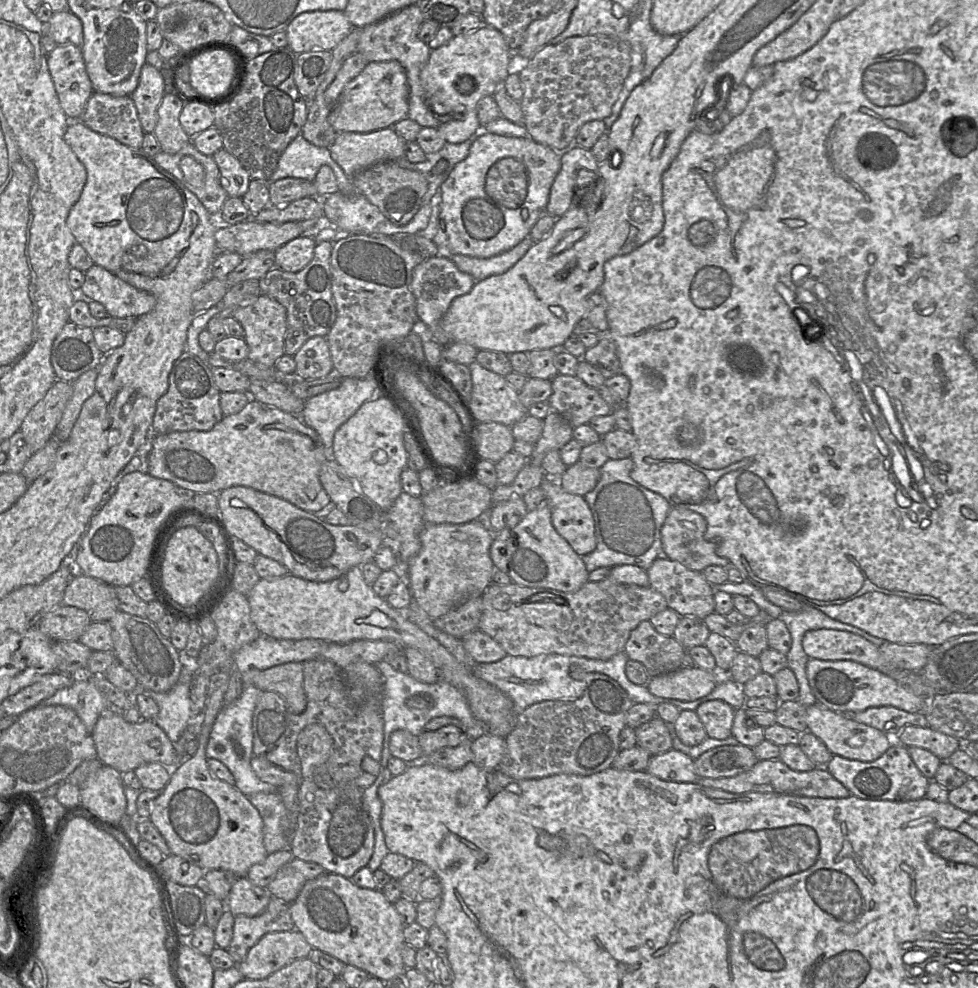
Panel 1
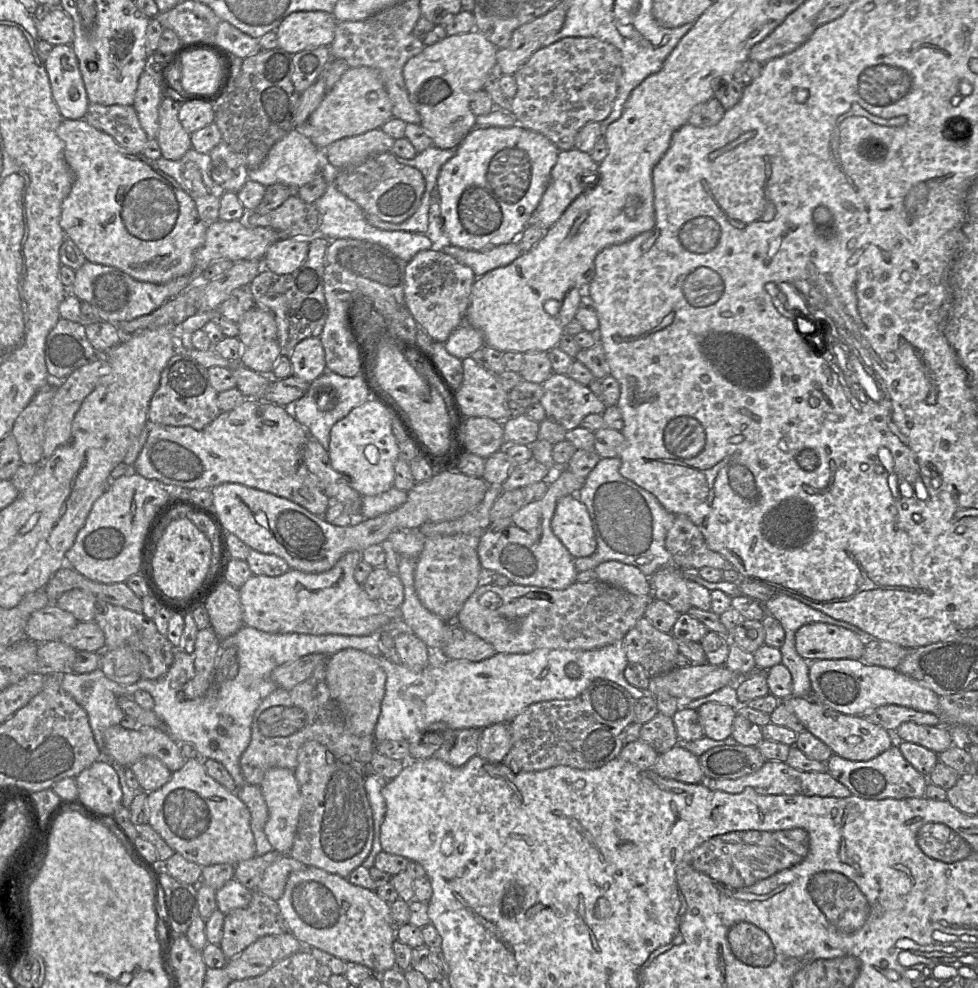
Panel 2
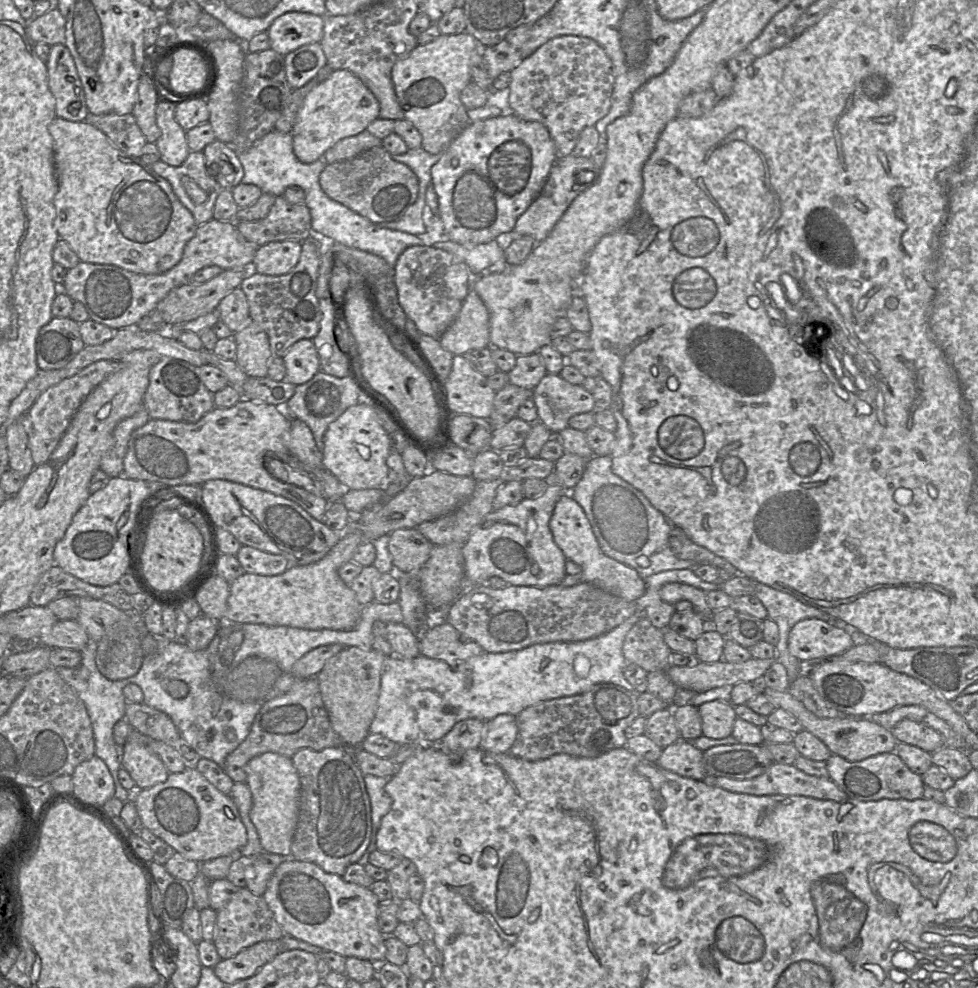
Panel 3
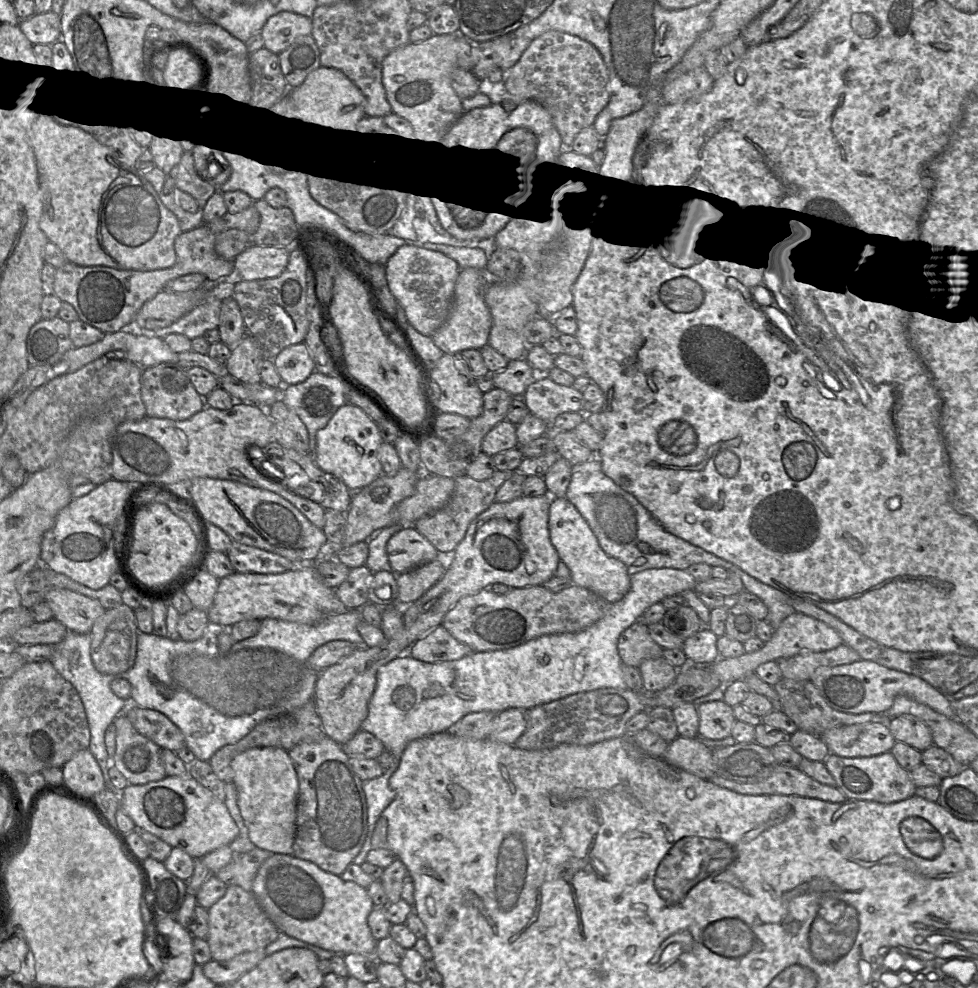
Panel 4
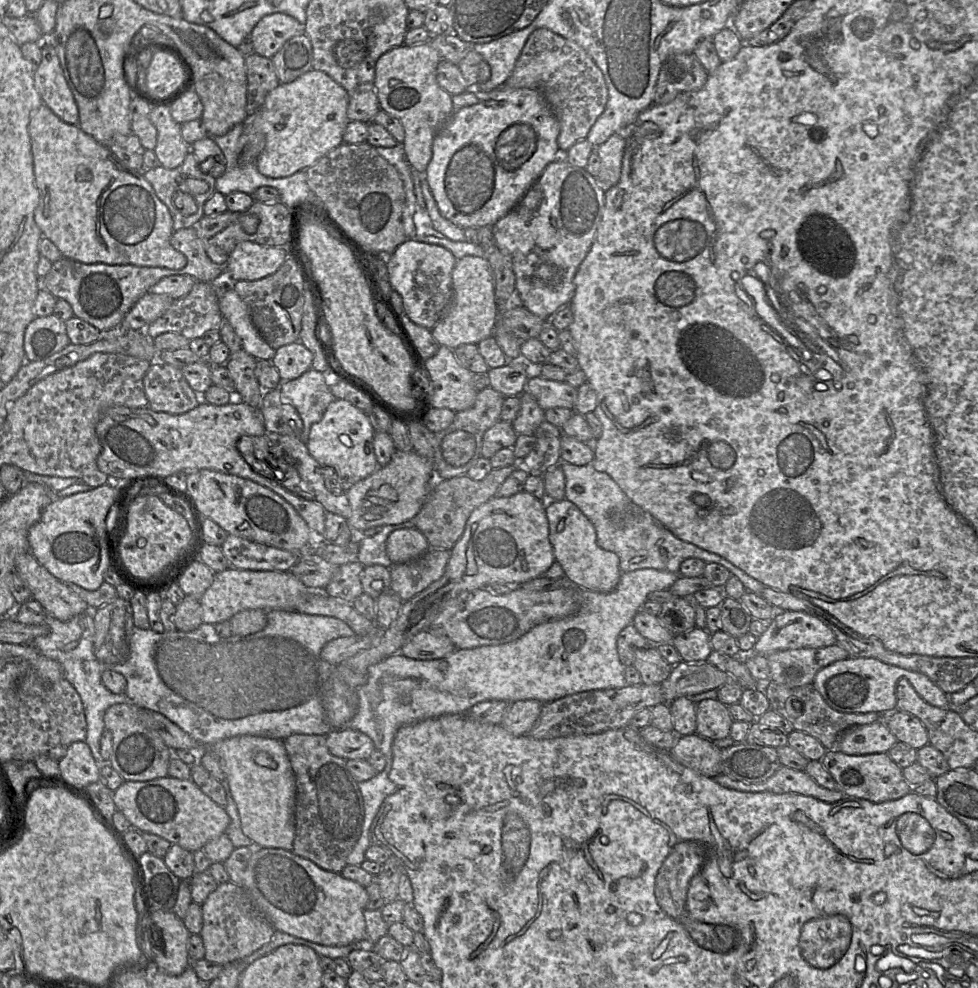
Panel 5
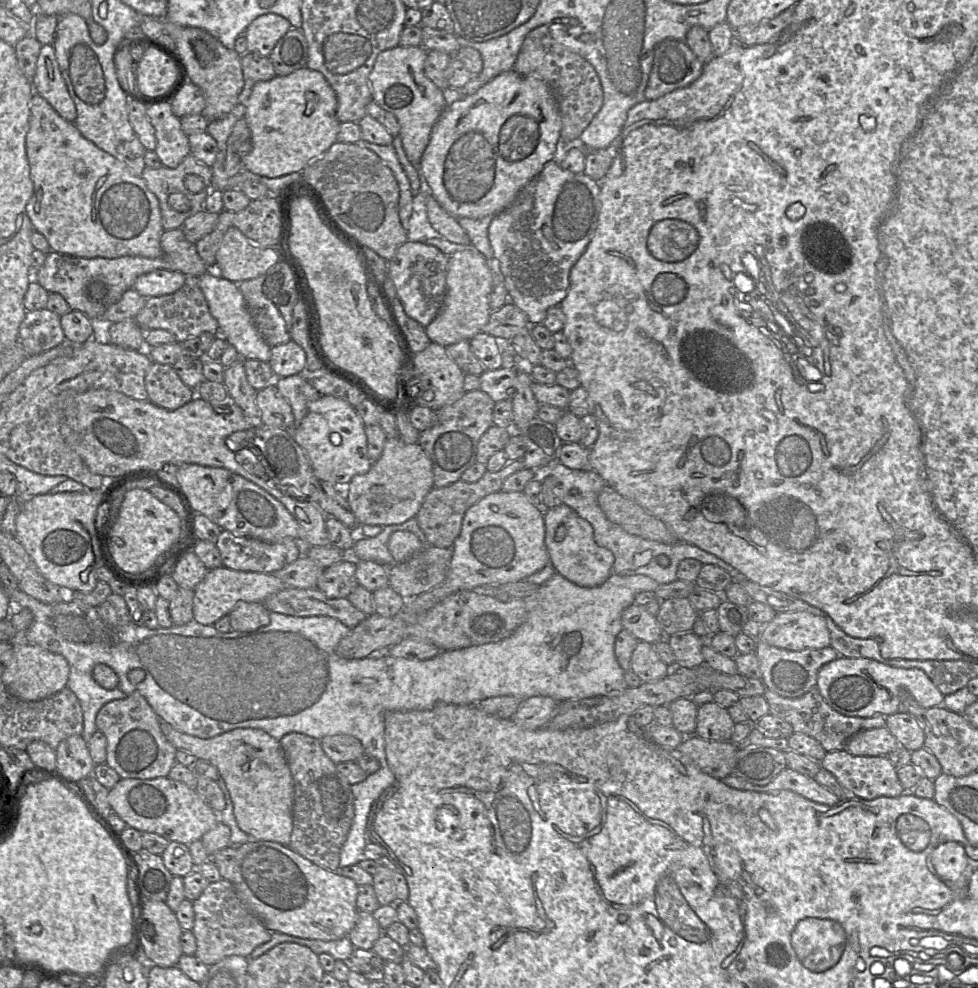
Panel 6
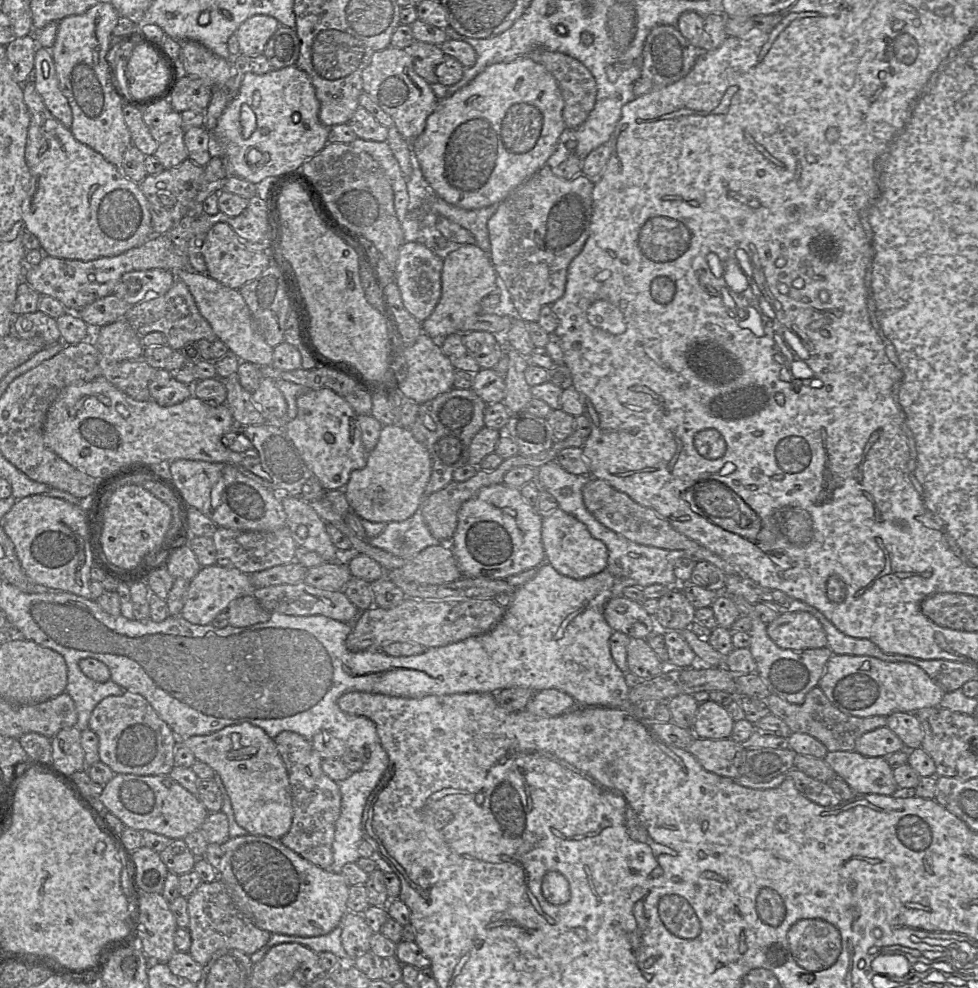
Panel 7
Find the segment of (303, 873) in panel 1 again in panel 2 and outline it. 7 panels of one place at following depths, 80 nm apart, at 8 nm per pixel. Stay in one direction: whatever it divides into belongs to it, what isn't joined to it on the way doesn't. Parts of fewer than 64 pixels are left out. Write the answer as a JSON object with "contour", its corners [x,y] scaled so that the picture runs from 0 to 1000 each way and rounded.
{"contour":[[[288,865],[273,878],[262,901],[283,912],[289,906],[297,886],[313,878],[314,876],[297,865]]]}

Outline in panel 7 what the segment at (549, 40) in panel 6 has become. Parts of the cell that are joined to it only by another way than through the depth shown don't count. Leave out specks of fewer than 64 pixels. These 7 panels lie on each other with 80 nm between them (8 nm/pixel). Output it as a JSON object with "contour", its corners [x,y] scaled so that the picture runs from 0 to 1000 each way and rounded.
{"contour":[[[547,50],[538,57],[554,65],[569,80],[577,101],[575,115],[579,130],[588,132],[595,127],[609,103],[610,86],[605,74],[590,60],[573,53]]]}

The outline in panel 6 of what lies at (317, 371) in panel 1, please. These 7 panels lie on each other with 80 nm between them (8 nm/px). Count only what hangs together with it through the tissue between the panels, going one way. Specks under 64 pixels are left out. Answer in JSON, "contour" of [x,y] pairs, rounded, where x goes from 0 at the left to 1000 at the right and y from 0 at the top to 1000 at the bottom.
{"contour":[[[297,344],[278,351],[275,367],[282,381],[293,382],[311,376],[313,357],[311,353]]]}

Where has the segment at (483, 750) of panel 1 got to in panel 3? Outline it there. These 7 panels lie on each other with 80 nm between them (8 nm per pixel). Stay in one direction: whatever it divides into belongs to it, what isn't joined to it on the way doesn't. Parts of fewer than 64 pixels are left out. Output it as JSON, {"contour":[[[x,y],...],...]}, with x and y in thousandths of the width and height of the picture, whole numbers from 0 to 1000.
{"contour":[[[511,723],[496,732],[490,757],[504,762],[520,761],[530,743],[528,725]]]}

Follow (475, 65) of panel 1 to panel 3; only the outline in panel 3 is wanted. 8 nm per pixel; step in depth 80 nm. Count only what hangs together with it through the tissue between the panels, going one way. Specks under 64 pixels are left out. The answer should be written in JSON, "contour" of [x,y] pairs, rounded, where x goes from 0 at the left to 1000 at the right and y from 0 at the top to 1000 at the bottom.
{"contour":[[[476,32],[451,34],[444,41],[427,45],[401,69],[401,83],[413,120],[427,131],[431,138],[430,150],[441,156],[452,155],[482,124],[470,95],[483,82],[481,60],[488,43],[485,36]]]}

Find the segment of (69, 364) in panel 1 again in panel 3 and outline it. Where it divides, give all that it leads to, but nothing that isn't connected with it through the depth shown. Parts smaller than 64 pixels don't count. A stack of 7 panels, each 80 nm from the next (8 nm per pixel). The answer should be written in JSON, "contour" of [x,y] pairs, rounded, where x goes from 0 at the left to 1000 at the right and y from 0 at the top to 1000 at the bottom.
{"contour":[[[54,321],[38,341],[38,370],[44,376],[65,372],[86,351],[80,326]]]}

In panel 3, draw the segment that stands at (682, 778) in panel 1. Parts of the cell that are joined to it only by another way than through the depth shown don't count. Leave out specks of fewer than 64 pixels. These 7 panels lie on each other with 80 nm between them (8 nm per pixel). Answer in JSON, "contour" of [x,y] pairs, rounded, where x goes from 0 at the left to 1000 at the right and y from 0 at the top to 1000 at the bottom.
{"contour":[[[697,747],[679,757],[670,772],[683,780],[711,789],[719,789],[724,784],[719,772],[719,760]]]}

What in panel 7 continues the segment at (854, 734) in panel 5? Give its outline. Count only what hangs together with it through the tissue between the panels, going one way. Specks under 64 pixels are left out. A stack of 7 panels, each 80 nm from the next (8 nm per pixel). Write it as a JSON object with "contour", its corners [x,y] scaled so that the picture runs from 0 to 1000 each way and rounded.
{"contour":[[[907,735],[882,743],[875,751],[873,760],[889,766],[907,766],[925,758],[922,749]]]}

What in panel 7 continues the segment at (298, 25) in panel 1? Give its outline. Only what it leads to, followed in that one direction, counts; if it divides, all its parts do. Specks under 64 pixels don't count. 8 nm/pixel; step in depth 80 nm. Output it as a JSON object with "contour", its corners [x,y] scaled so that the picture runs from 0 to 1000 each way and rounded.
{"contour":[[[260,15],[248,22],[240,31],[246,56],[269,55],[277,36],[287,26],[286,22],[274,15]]]}

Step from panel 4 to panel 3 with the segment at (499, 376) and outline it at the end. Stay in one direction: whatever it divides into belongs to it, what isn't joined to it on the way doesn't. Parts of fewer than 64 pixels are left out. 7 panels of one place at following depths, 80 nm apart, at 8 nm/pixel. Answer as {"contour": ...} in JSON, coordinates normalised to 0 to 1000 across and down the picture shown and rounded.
{"contour":[[[550,356],[531,359],[526,372],[519,377],[520,389],[545,395],[559,378],[556,365]]]}

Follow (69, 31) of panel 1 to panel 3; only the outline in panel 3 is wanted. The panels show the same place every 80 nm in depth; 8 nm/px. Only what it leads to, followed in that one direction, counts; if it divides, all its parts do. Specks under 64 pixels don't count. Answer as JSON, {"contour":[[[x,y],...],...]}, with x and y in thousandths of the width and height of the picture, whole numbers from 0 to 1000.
{"contour":[[[58,7],[29,20],[27,31],[35,44],[65,45],[66,19]]]}

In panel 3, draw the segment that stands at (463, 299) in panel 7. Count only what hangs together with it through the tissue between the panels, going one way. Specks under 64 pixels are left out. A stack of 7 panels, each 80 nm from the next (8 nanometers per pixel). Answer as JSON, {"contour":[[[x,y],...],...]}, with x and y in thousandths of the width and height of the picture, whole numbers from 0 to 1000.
{"contour":[[[483,286],[468,320],[448,344],[451,350],[463,359],[474,359],[479,355],[493,353],[501,349],[500,314],[483,291]]]}

